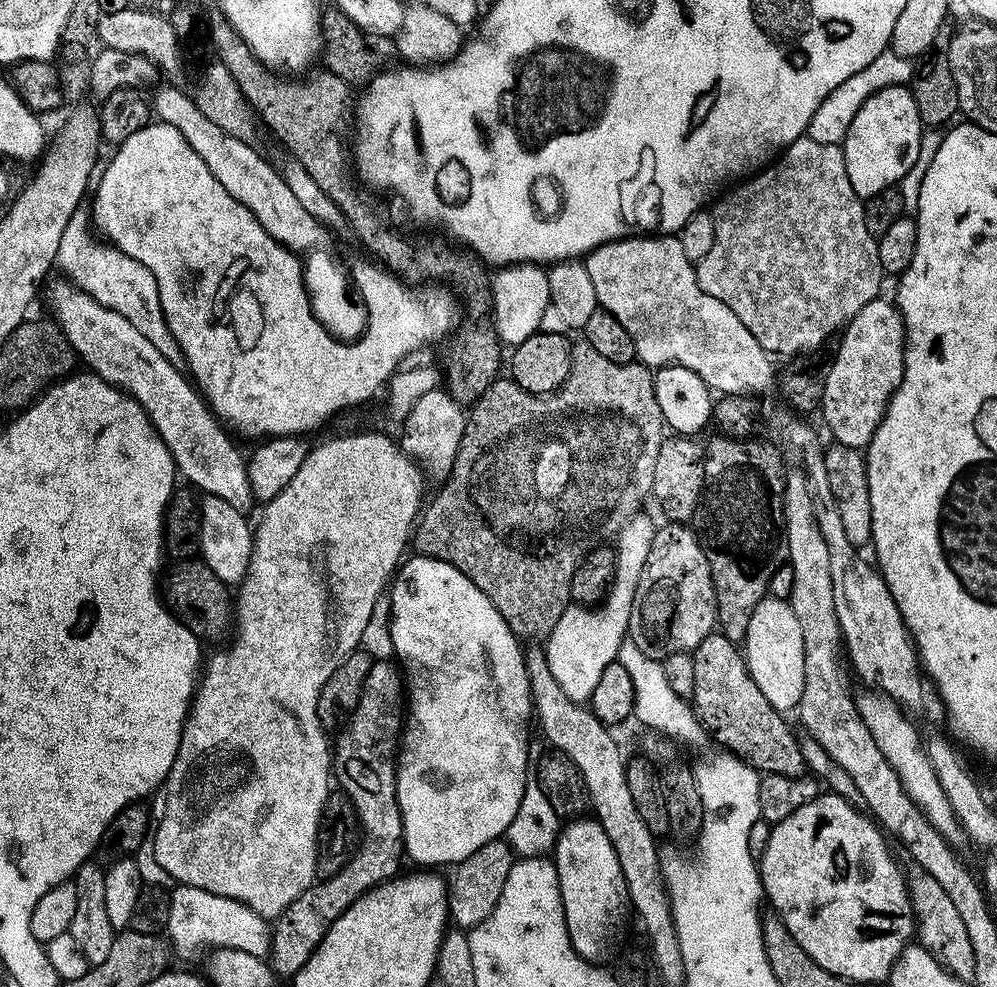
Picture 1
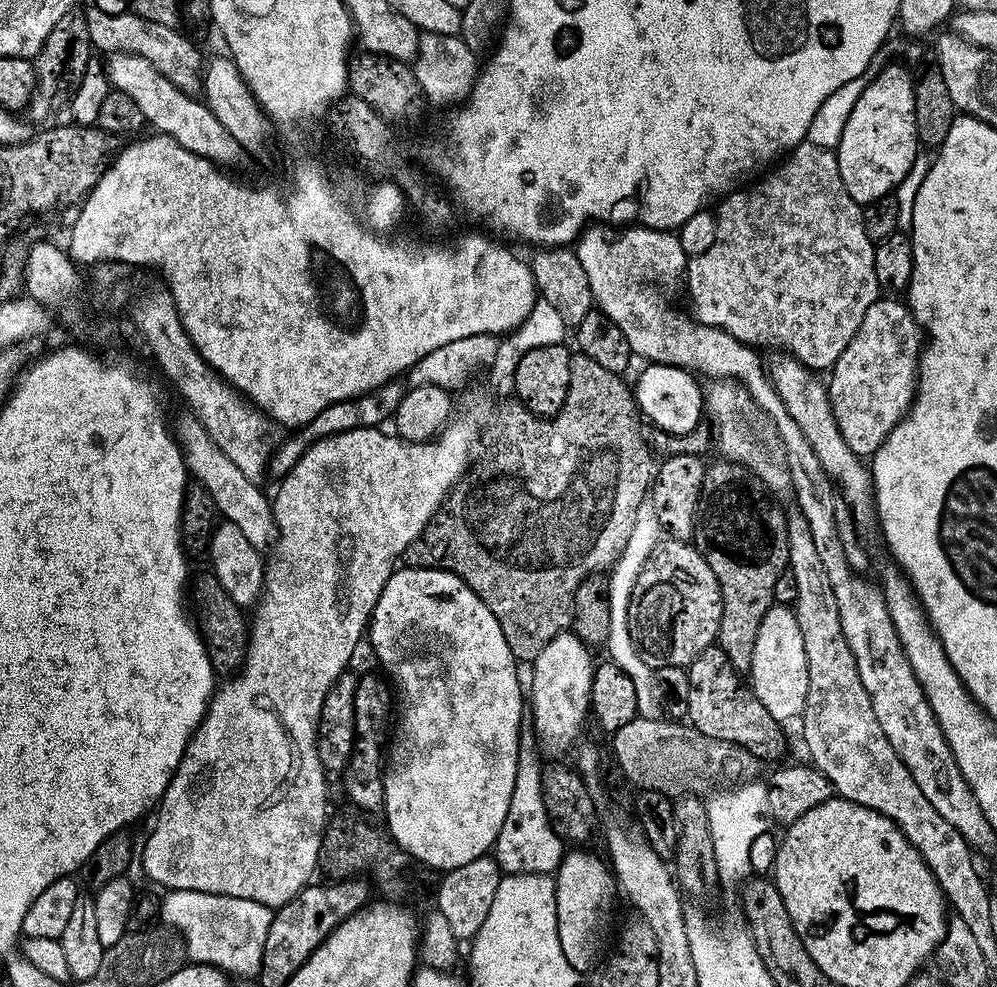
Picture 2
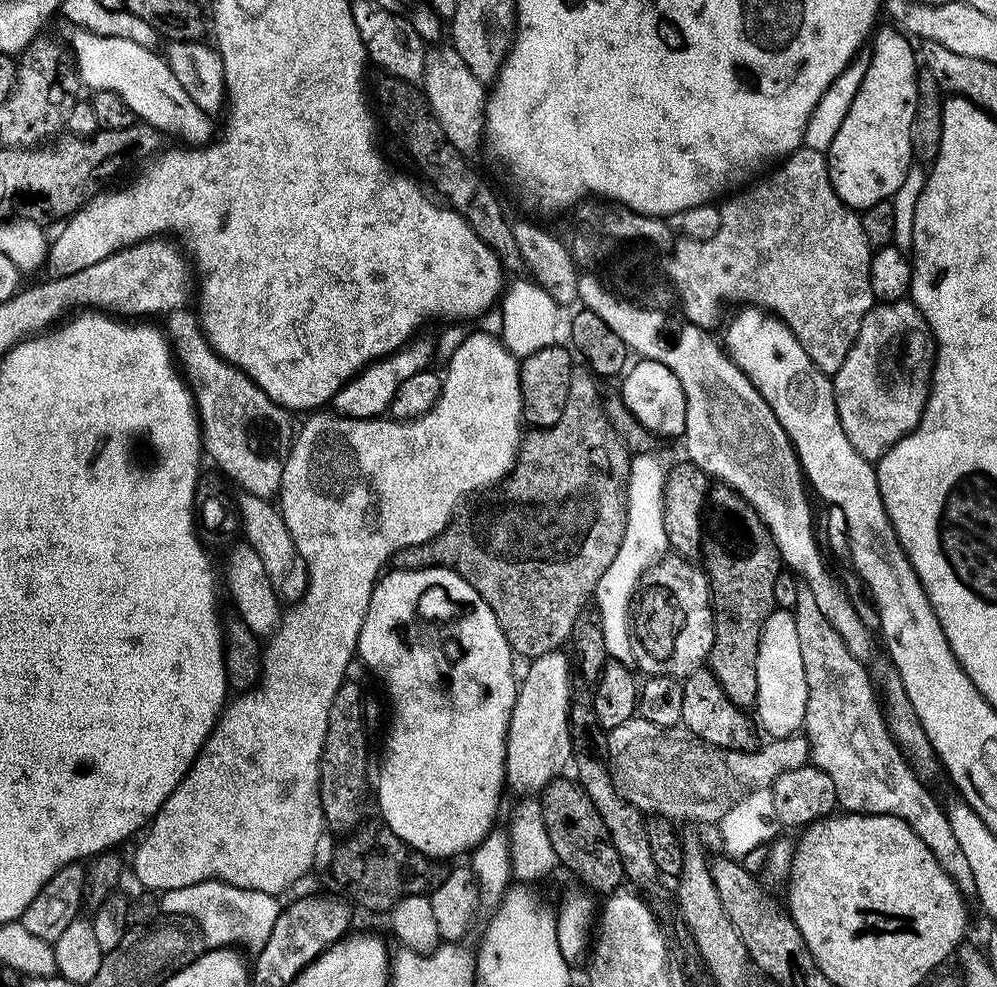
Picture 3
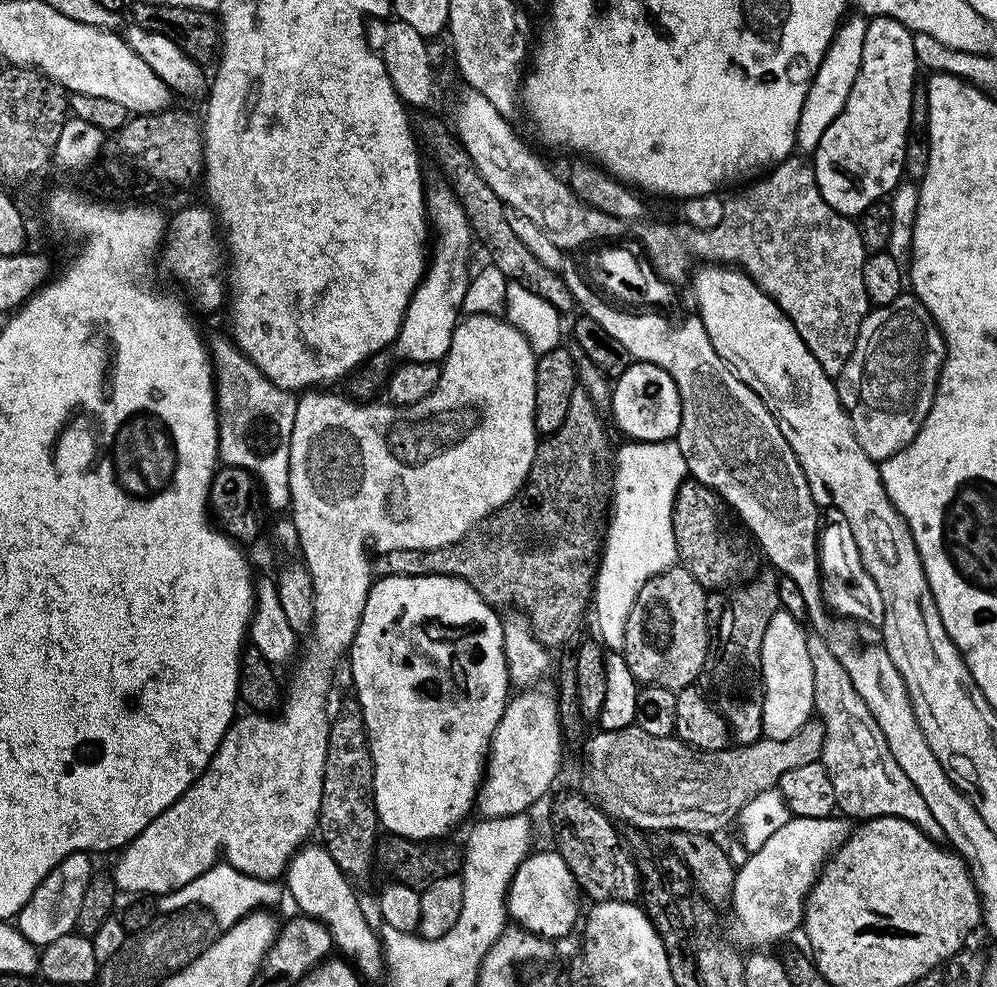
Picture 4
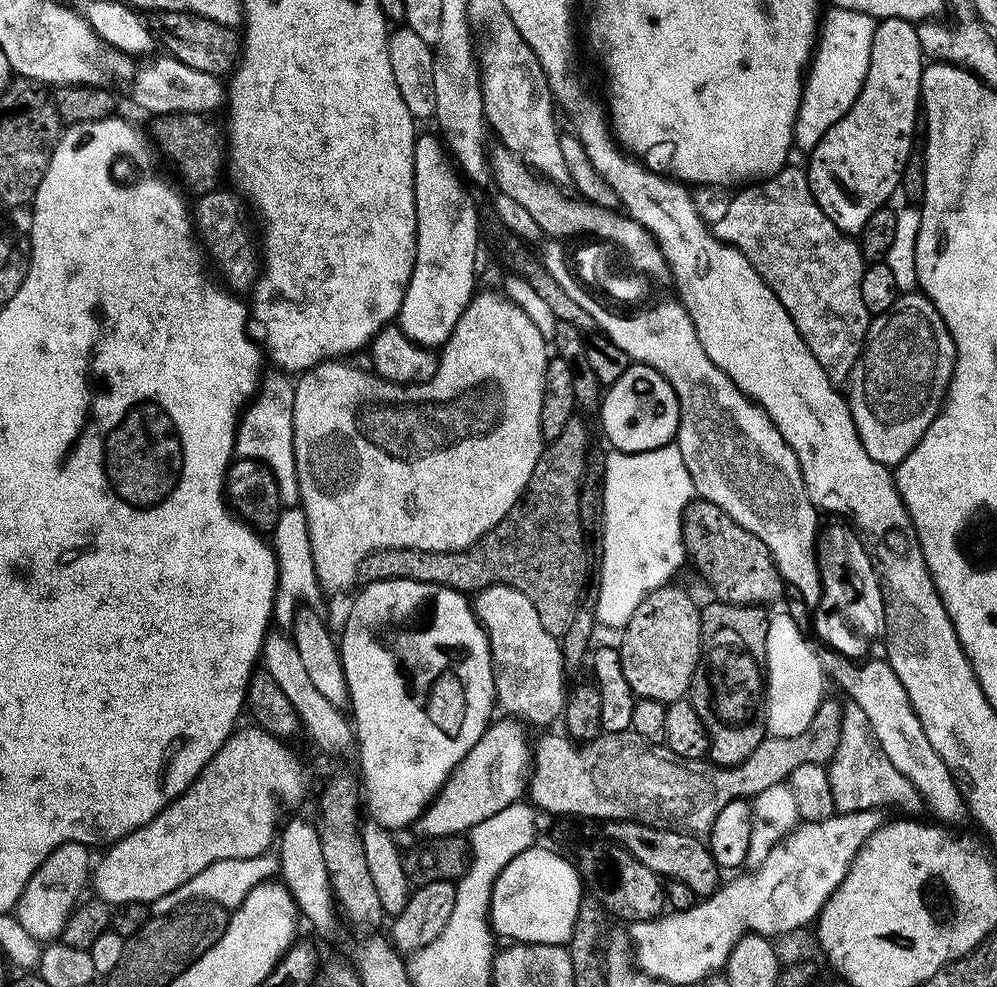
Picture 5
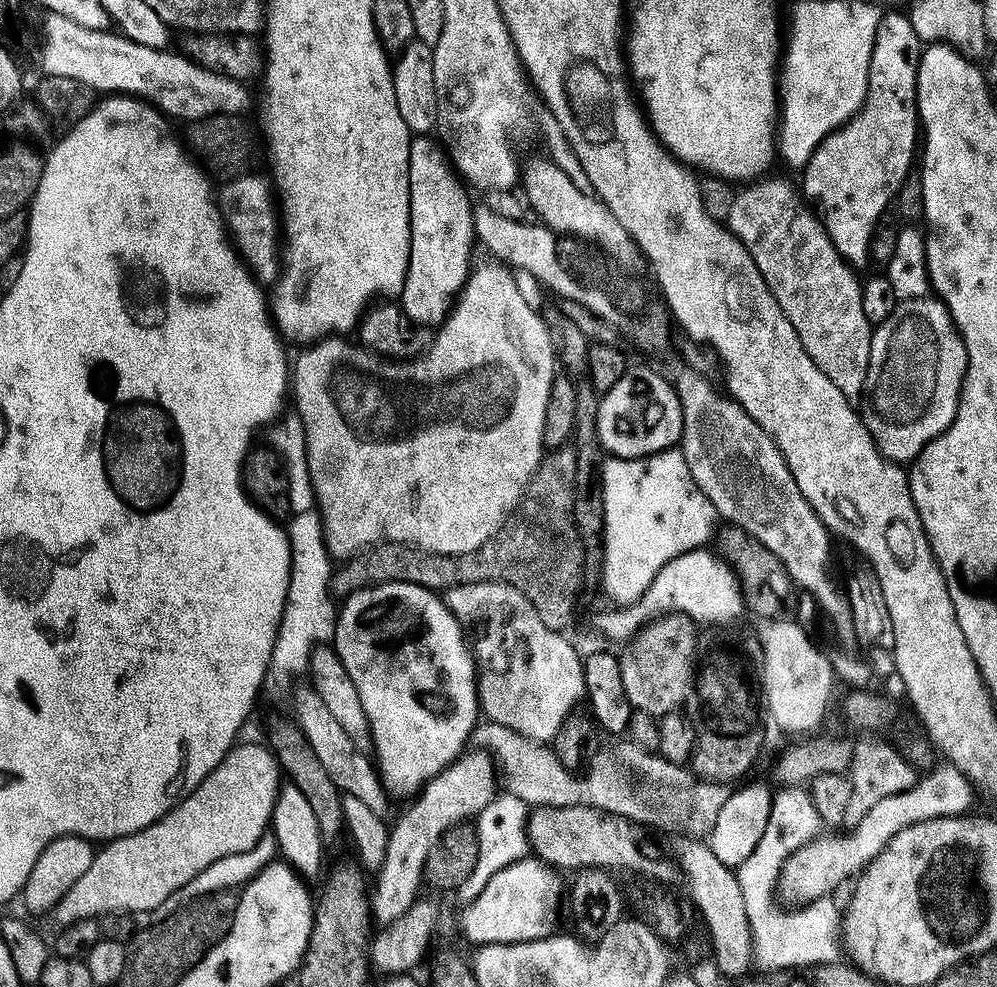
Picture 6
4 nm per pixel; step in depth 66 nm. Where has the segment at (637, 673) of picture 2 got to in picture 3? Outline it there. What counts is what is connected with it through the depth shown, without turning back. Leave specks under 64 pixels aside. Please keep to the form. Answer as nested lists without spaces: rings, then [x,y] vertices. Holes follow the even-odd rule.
[[[651,451],[631,457],[628,466],[626,530],[618,546],[618,554],[614,554],[614,562],[610,562],[606,574],[602,574],[594,593],[594,604],[600,613],[609,657],[629,666],[635,665],[637,658],[630,627],[630,609],[636,589],[640,586],[645,570],[669,551],[664,525],[664,483],[668,481],[669,469],[664,468],[663,462],[656,455],[655,451]]]

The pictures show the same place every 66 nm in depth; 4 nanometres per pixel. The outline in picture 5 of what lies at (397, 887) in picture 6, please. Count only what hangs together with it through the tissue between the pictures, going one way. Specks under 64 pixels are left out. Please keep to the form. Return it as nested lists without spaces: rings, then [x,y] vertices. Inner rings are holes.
[[[516,717],[495,719],[412,825],[413,831],[424,836],[422,838],[461,835],[514,802],[521,801],[532,769],[532,748],[522,728],[525,727]]]

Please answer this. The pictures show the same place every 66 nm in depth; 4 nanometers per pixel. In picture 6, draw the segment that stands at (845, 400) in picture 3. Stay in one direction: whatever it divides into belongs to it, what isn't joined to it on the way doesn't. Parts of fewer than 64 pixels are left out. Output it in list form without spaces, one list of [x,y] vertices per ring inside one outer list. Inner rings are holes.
[[[935,295],[899,301],[890,318],[873,327],[864,392],[858,401],[858,411],[877,450],[887,460],[901,466],[907,465],[931,440],[948,429],[960,405],[960,391],[967,369],[964,339],[952,321],[947,306]]]

